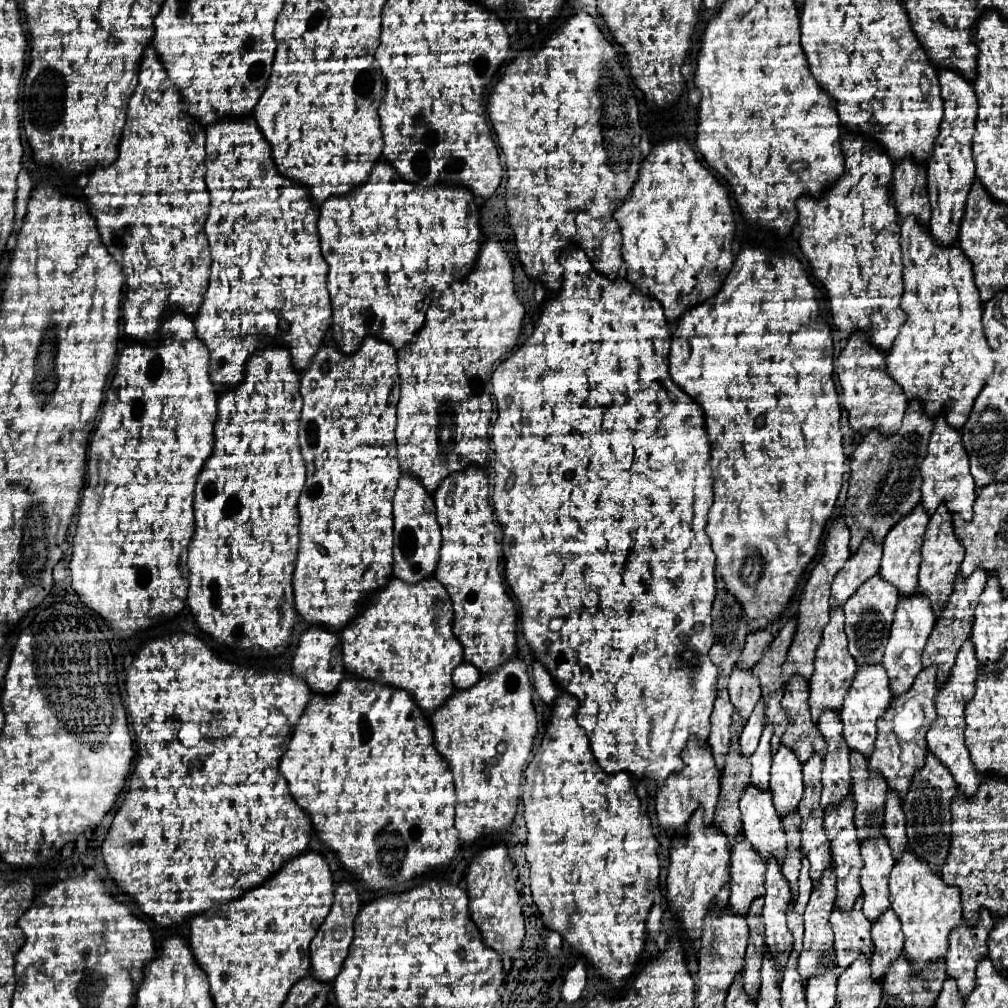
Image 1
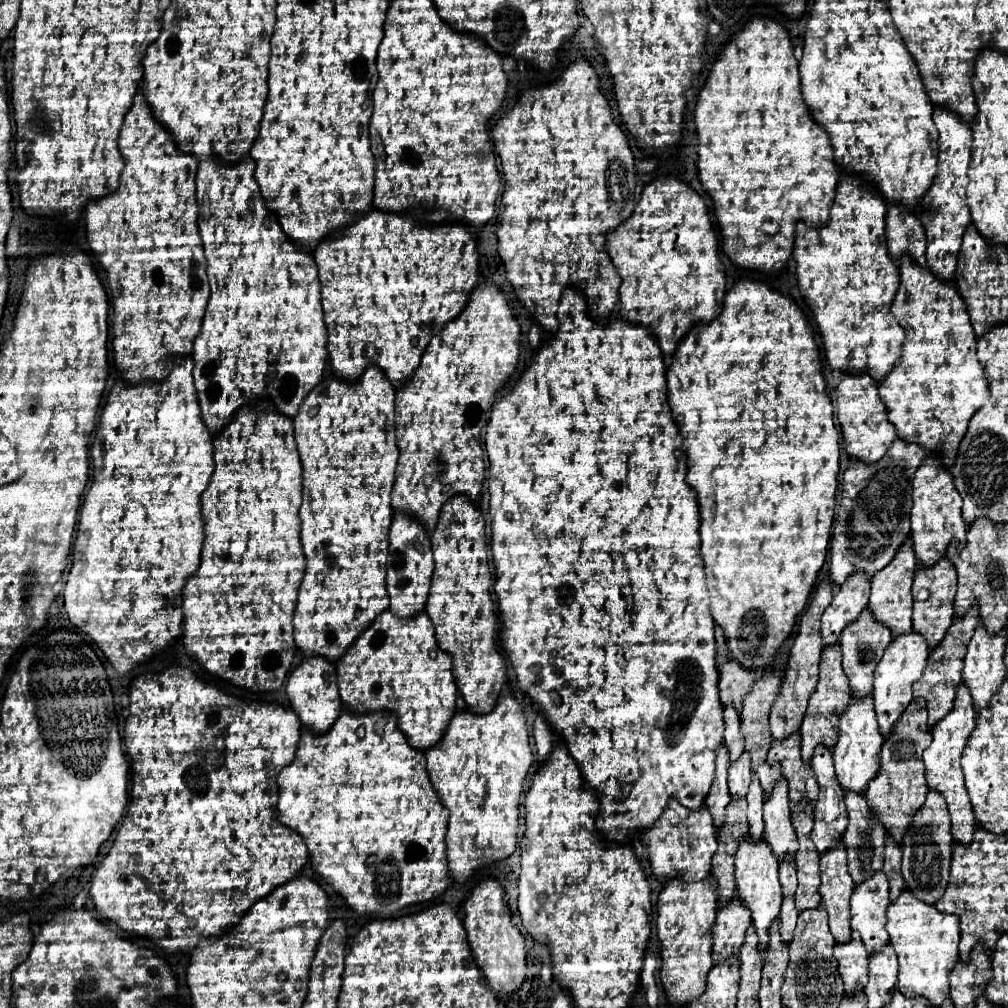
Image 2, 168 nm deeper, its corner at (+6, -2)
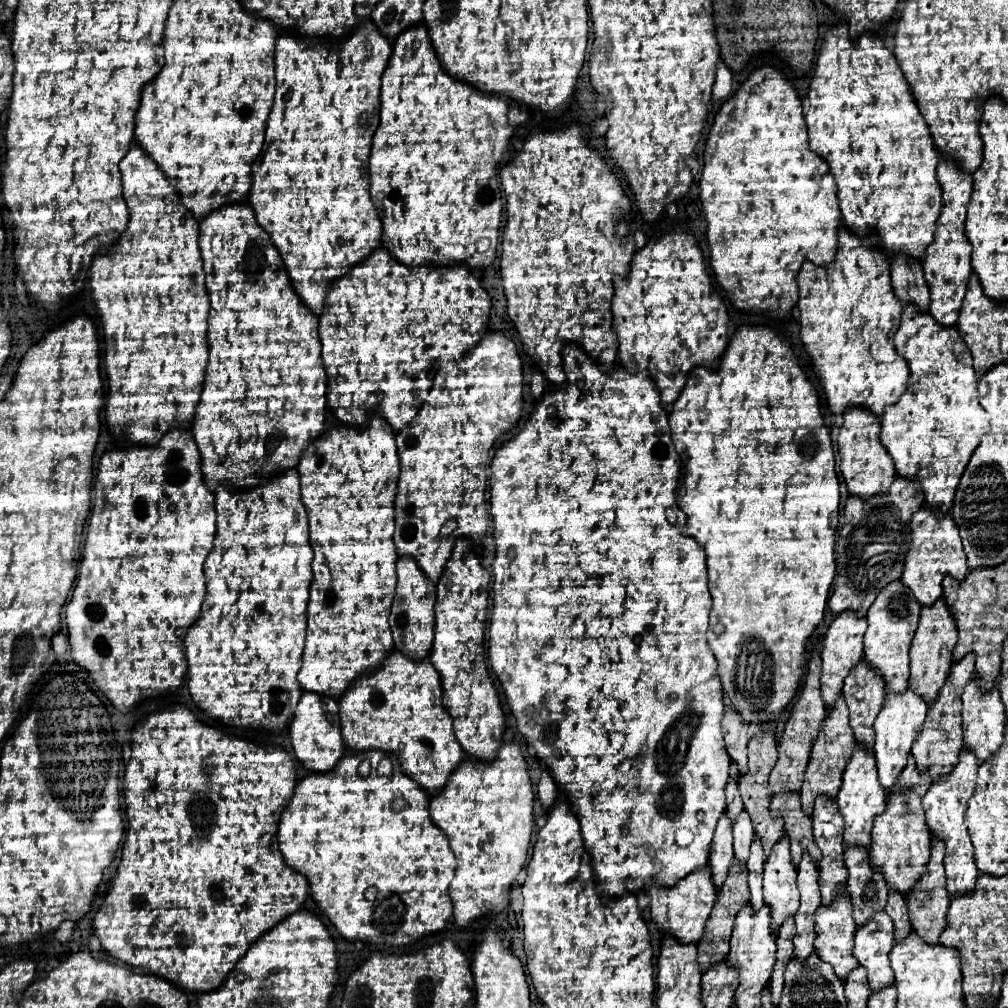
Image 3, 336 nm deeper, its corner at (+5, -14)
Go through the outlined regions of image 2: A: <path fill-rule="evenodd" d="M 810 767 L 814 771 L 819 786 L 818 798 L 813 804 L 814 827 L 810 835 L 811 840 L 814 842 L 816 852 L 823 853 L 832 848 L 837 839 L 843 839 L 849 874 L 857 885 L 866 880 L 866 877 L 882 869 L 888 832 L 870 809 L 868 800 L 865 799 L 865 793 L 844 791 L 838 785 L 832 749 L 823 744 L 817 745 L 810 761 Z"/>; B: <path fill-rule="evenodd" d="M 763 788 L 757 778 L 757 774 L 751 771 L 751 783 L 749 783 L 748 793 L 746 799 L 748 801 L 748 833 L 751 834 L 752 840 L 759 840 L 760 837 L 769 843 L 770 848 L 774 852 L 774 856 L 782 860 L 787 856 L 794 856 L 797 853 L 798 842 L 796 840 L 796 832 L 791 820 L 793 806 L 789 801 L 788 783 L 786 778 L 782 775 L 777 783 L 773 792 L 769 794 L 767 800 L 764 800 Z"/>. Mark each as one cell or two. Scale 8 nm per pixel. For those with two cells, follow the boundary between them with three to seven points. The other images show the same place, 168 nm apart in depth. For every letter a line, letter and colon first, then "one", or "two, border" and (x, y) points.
A: two, border (845, 791), (843, 803), (846, 808), (847, 824), (841, 836), (842, 838)
B: two, border (764, 801), (762, 809), (762, 836)

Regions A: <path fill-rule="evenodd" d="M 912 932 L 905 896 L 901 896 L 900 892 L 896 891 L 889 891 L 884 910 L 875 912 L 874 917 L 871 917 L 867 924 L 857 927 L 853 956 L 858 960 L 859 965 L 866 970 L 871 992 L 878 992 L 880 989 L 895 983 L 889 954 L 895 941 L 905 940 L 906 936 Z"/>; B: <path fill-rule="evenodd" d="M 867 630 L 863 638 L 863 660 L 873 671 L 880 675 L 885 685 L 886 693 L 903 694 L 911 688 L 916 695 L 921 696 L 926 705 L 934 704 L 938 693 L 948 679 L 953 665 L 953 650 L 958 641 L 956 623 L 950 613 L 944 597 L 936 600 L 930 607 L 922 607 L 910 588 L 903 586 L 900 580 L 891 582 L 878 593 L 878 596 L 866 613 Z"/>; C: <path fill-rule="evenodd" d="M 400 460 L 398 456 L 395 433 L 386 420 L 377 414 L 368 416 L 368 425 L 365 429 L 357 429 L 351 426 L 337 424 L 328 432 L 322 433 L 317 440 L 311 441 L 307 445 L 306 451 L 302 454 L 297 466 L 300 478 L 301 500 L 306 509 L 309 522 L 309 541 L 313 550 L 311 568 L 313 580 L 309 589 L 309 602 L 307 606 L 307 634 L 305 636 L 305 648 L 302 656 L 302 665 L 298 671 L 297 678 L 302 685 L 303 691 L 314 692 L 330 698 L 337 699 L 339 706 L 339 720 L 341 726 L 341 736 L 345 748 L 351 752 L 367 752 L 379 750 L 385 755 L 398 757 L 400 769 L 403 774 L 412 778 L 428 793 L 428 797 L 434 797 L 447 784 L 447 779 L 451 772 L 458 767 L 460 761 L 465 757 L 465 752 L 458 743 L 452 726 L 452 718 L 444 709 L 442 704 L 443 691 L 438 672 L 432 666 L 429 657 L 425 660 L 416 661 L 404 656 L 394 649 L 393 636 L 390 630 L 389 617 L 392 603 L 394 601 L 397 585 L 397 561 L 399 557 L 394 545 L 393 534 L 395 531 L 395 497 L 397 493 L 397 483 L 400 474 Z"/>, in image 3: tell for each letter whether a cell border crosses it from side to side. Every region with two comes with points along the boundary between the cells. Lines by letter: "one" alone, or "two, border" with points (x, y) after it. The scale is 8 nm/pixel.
A: two, border (884, 909), (893, 923), (893, 937), (895, 940)
B: two, border (922, 607), (908, 653), (908, 685), (910, 687)
C: two, border (395, 649), (380, 667), (370, 674), (358, 677), (342, 693), (339, 699)

